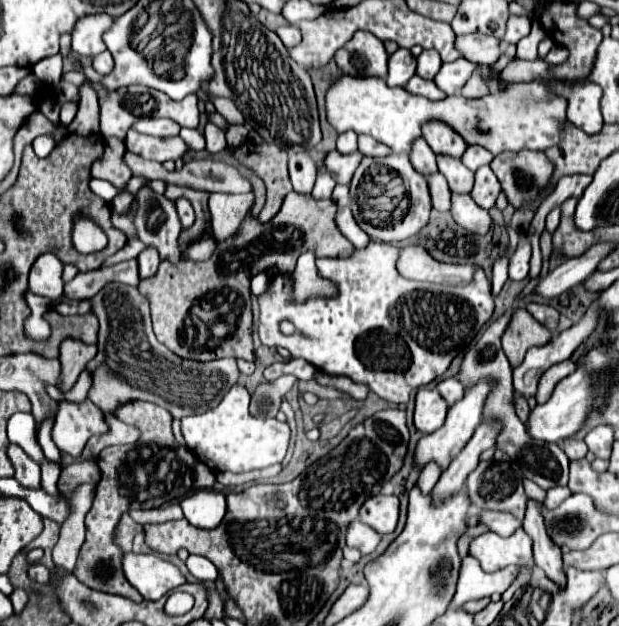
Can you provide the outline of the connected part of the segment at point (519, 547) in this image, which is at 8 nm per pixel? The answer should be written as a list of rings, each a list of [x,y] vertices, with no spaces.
[[[517,528],[511,536],[503,538],[495,532],[483,532],[481,536],[473,538],[469,544],[469,554],[481,562],[481,568],[487,572],[495,572],[499,568],[505,568],[509,564],[525,566],[521,578],[517,576],[515,584],[510,586],[501,596],[503,602],[509,601],[515,590],[523,584],[527,584],[527,578],[531,578],[531,570],[535,566],[531,558],[531,538],[527,538],[523,528]]]

